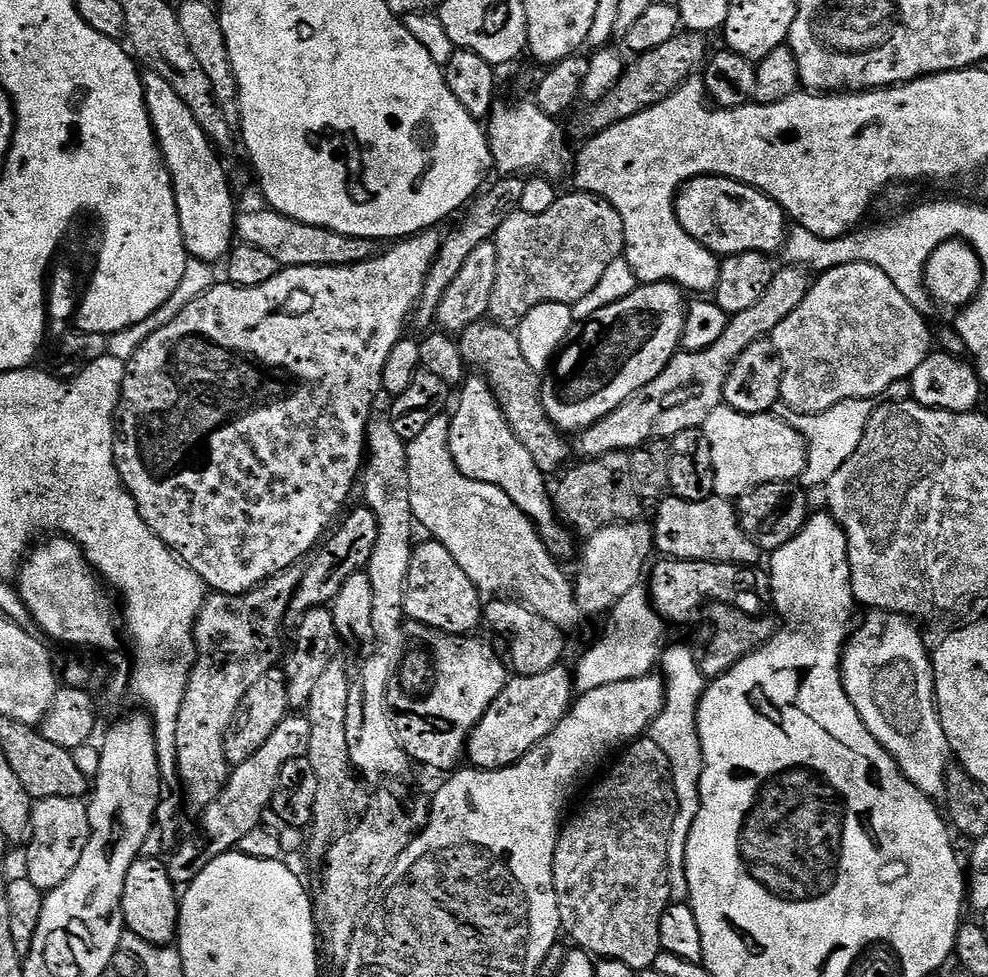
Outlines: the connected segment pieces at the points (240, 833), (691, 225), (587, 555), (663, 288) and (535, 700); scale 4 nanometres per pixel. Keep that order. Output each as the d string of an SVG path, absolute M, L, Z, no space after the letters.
M290 714L266 738L266 743L246 762L235 765L231 769L228 781L207 808L203 809L200 820L200 837L193 844L184 844L176 861L171 861L170 871L173 881L177 885L187 886L191 884L197 872L214 856L220 856L224 852L239 849L242 838L253 830L261 827L264 811L267 813L272 806L274 790L278 786L278 778L282 774L282 766L299 756L308 755L310 746L310 722L307 715Z
M696 176L689 180L676 194L676 221L690 238L720 258L747 252L779 253L790 227L780 203L729 176Z
M644 523L611 524L587 537L588 545L583 545L579 557L580 573L574 576L576 601L585 617L610 613L621 598L641 583L654 556L654 528L651 523Z
M640 284L629 296L622 298L622 302L614 302L614 306L598 310L598 314L570 329L568 339L556 353L540 382L542 406L550 422L556 425L561 433L583 432L594 422L606 418L606 414L618 410L622 402L629 400L635 392L658 378L662 370L666 370L673 356L681 351L680 339L686 311L686 299L684 300L683 295L685 296L685 293L678 284Z
M557 666L546 670L545 673L533 676L513 675L509 679L508 685L502 690L502 694L498 694L498 698L490 706L490 710L486 710L484 717L468 733L467 763L471 767L485 770L509 768L510 765L517 764L531 748L538 746L538 742L542 742L542 738L546 738L552 733L554 726L558 726L558 722L562 722L562 718L568 715L568 709L572 707L573 703L574 676L569 669L567 672L564 666Z

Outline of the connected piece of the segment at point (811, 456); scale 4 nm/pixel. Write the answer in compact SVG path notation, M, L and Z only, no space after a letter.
M843 400L838 406L830 406L825 412L811 414L792 414L787 417L788 424L804 436L808 450L808 461L805 464L803 483L827 485L834 473L858 450L858 442L862 442L862 434L866 434L866 426L874 414L877 401L871 400Z

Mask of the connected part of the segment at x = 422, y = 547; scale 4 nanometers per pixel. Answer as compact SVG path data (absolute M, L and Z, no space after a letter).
M431 538L425 541L425 544L417 543L412 549L410 574L406 574L405 617L452 636L475 633L476 627L482 624L481 592L470 578L466 578L462 566L454 562L454 554L450 554L442 542Z

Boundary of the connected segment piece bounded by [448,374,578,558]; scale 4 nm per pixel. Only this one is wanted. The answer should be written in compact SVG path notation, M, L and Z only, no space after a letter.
M480 374L472 375L469 375L464 383L459 385L460 401L456 404L456 413L451 413L450 416L448 449L452 455L452 461L456 463L458 470L462 470L462 474L466 474L466 478L474 478L478 482L490 482L490 486L498 486L498 490L506 490L506 494L510 494L510 502L514 502L514 506L518 506L518 510L525 512L533 524L540 529L540 537L552 556L563 558L563 556L574 555L573 557L575 557L578 552L578 544L576 548L575 542L572 541L573 533L562 523L561 517L554 507L554 496L550 491L550 484L548 488L547 482L544 481L547 480L546 474L542 470L538 470L538 466L534 466L534 458L530 458L530 450L526 450L526 446L522 446L522 442L518 442L514 430L510 430L487 379Z

